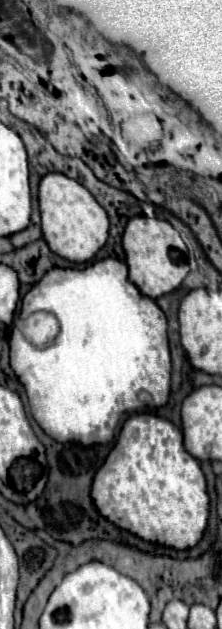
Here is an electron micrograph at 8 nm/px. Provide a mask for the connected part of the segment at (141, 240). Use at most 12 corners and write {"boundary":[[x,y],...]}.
{"boundary":[[130,218],[122,236],[130,282],[152,300],[190,270],[164,220]]}

